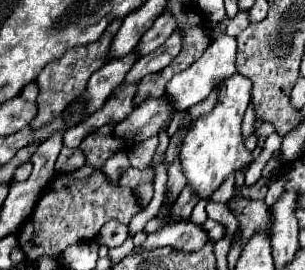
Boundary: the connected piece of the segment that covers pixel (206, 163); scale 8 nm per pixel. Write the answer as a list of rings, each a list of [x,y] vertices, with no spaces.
[[[234,73],[234,77],[228,77],[218,87],[216,107],[208,115],[194,121],[192,129],[184,139],[184,145],[180,151],[182,173],[188,185],[194,189],[194,195],[202,201],[210,201],[210,195],[226,181],[228,175],[232,175],[236,169],[252,161],[252,155],[250,151],[246,151],[244,137],[240,133],[242,115],[250,103],[250,91],[252,91],[252,81],[248,77],[240,73]]]

